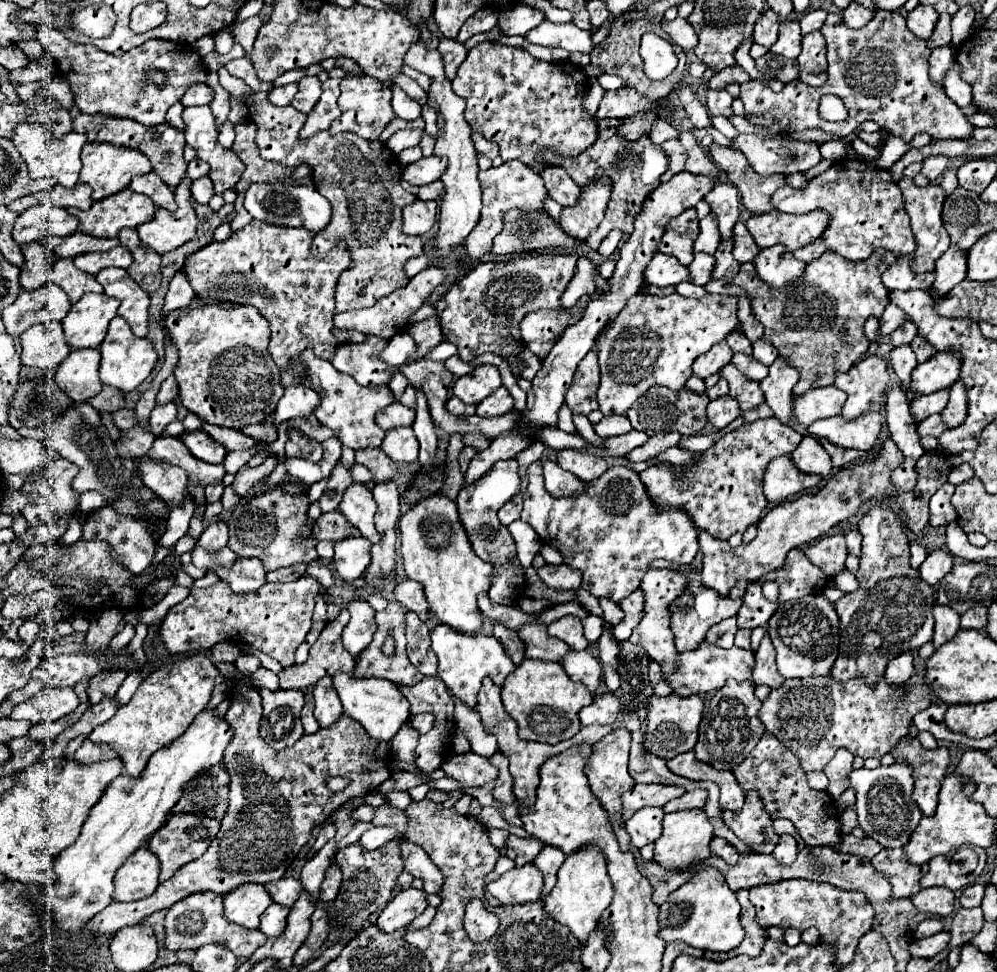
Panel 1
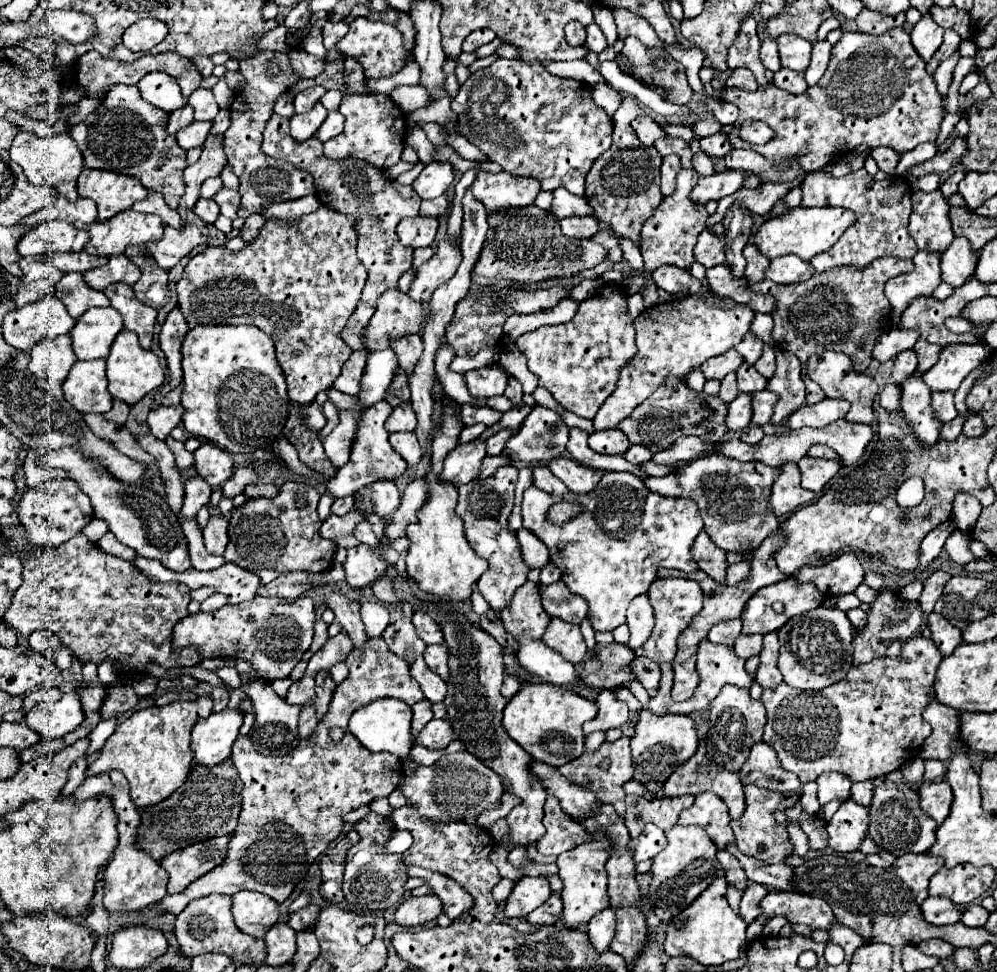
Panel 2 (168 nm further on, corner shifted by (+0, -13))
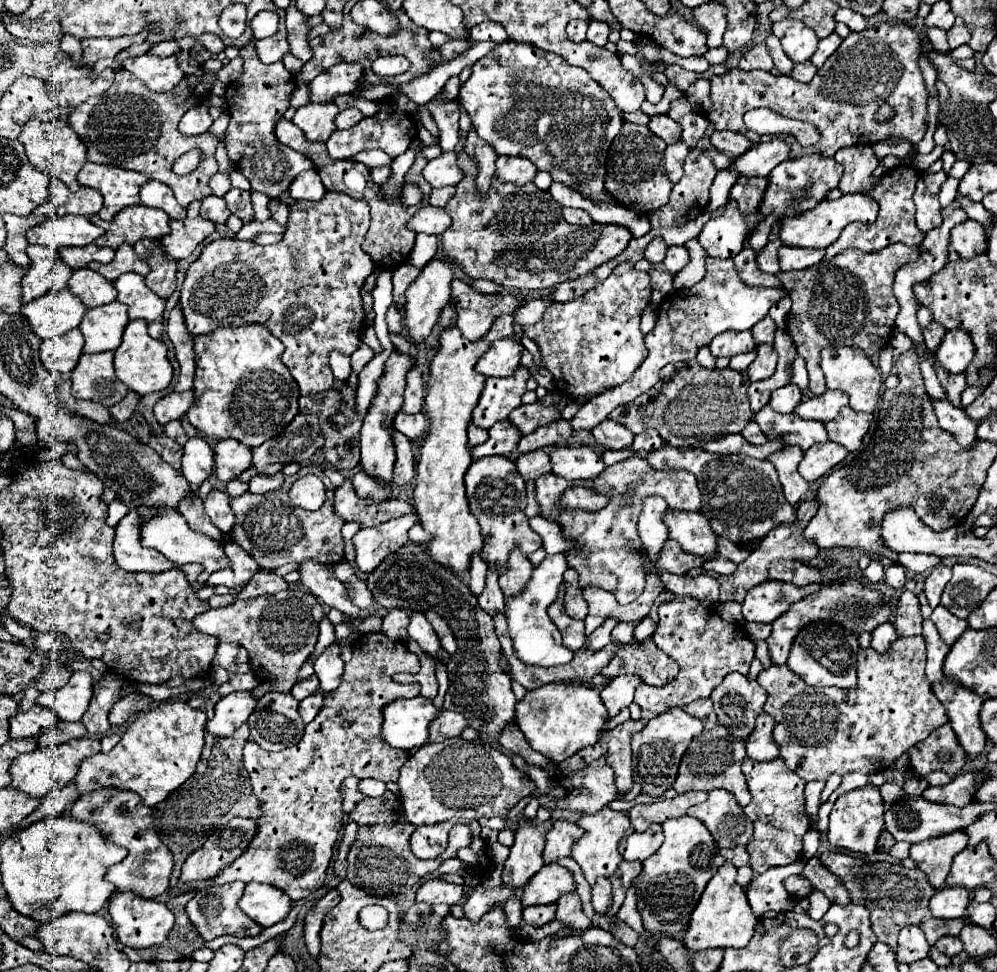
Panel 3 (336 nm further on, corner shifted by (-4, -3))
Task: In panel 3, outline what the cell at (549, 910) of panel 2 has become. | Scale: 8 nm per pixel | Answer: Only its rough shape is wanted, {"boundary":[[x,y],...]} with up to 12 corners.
{"boundary":[[556,905],[526,907],[522,919],[542,927],[554,919]]}

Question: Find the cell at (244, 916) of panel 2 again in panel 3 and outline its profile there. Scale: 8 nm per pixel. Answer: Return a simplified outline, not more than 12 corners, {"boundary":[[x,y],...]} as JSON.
{"boundary":[[248,883],[240,909],[262,927],[286,919],[292,901],[266,883]]}

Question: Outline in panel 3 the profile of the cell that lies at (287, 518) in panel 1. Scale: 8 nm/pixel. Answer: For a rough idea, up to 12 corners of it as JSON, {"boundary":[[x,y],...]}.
{"boundary":[[334,485],[318,511],[288,489],[230,499],[232,541],[262,569],[344,561]]}

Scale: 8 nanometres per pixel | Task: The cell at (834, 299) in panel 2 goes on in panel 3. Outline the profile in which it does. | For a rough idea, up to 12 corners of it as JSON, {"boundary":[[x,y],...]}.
{"boundary":[[904,243],[846,249],[782,271],[788,335],[808,389],[826,391],[820,351],[890,341],[894,273],[918,261]]}

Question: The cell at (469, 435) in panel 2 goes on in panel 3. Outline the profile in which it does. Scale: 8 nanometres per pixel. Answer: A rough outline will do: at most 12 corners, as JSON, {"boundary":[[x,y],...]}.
{"boundary":[[468,427],[468,447],[484,443],[488,431],[476,427]]}

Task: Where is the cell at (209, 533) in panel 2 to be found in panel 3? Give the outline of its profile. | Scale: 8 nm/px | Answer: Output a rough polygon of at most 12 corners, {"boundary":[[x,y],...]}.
{"boundary":[[224,491],[204,499],[210,521],[222,533],[232,531],[234,511]]}

